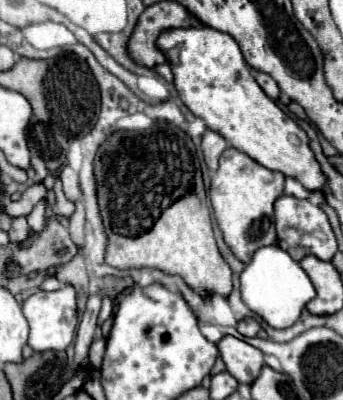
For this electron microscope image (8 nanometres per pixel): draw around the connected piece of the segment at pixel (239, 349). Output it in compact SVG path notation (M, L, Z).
M224 336L218 342L218 352L226 364L226 370L238 380L238 384L252 384L264 366L262 352L234 336Z

